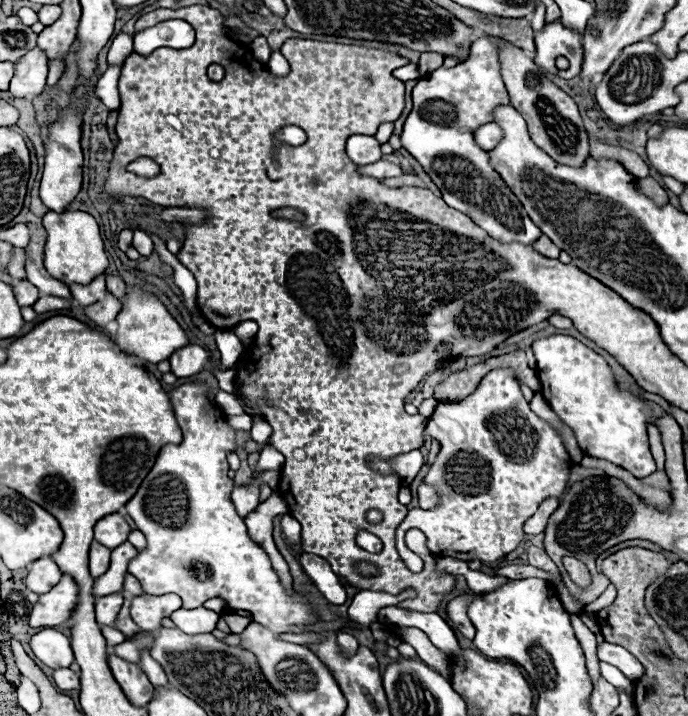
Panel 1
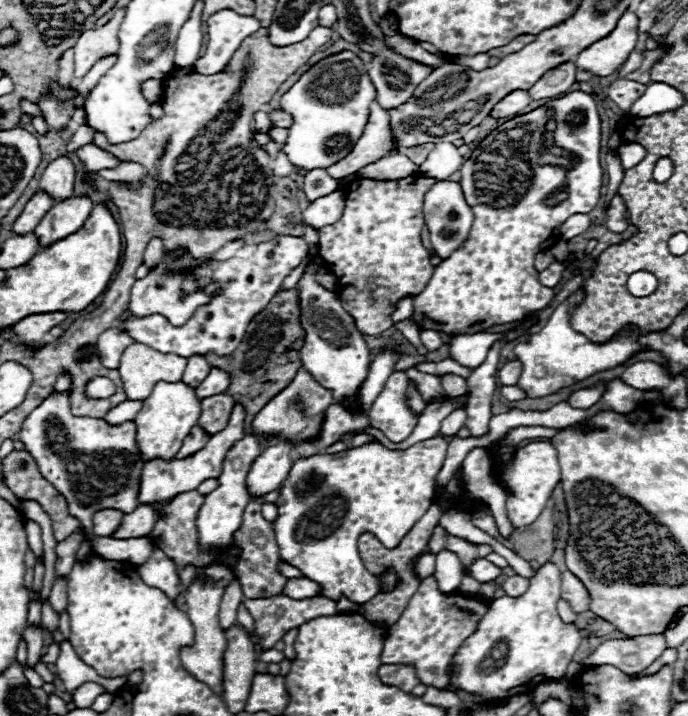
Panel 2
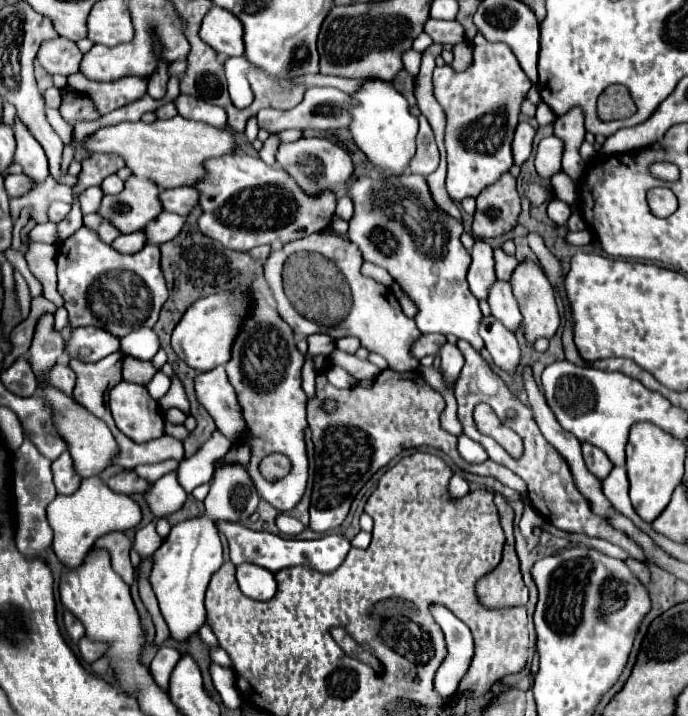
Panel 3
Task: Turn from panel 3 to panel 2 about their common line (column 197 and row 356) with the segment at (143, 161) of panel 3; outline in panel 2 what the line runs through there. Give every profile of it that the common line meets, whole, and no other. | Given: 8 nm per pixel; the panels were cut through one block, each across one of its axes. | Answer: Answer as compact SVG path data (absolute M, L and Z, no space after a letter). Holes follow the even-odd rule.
M132 344L120 358L120 378L130 400L144 400L150 396L156 382L182 380L186 358L176 354L162 354L142 344Z

